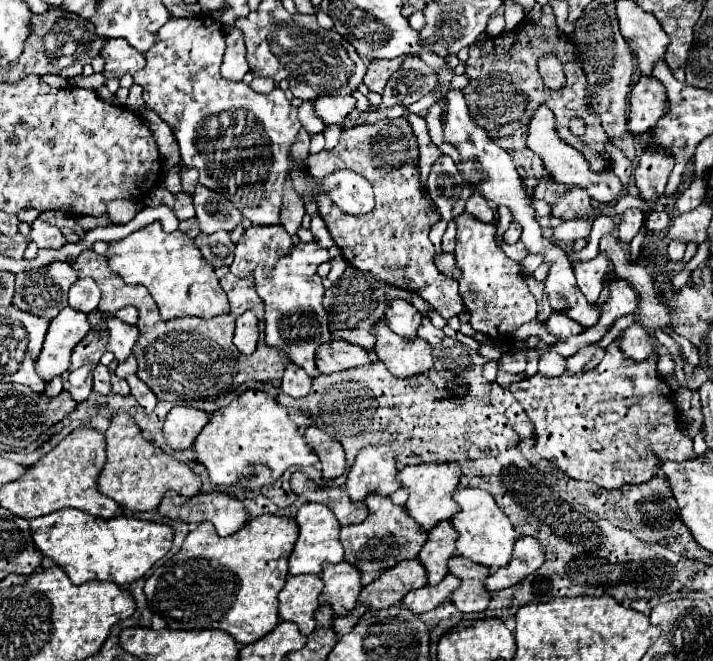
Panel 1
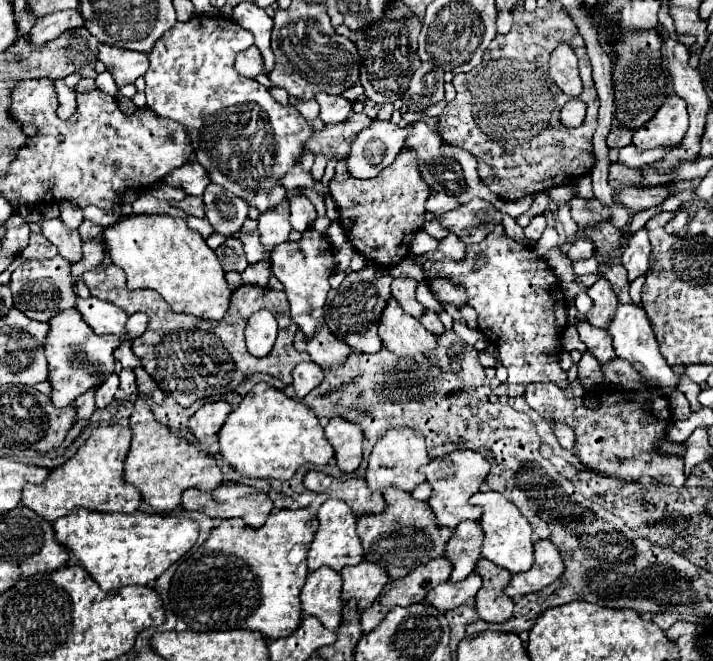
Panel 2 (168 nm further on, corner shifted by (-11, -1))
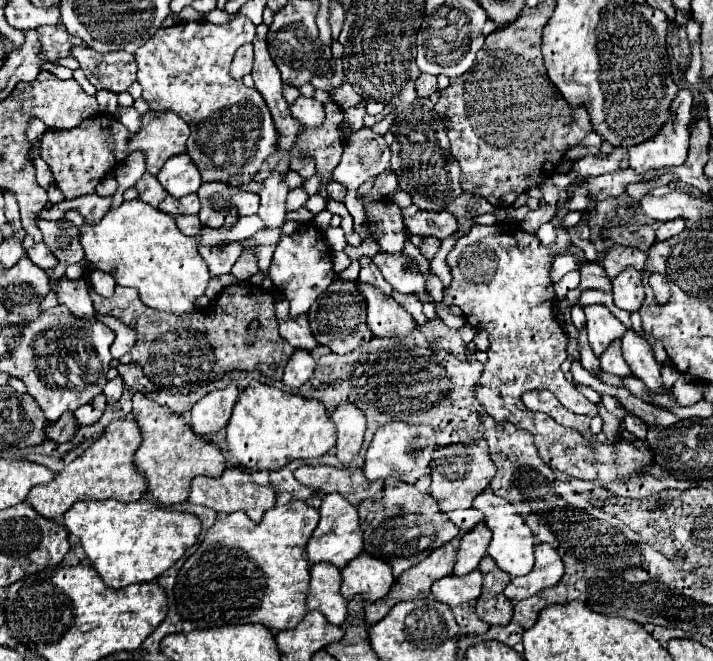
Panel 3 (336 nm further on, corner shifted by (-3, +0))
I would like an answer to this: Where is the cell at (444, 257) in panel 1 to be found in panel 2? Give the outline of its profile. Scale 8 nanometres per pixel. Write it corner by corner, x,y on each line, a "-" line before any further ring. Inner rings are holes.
450,233
448,237
444,237
438,245
436,251
428,253
428,255
420,255
420,259
454,259
454,261
460,261
464,259
464,253
466,253
466,245
454,235

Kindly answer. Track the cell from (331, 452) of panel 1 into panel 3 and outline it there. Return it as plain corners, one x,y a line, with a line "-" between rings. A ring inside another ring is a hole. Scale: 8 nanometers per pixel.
340,404
330,418
338,428
338,442
336,442
336,456
342,464
350,464
362,448
364,432
366,432
366,416
354,404

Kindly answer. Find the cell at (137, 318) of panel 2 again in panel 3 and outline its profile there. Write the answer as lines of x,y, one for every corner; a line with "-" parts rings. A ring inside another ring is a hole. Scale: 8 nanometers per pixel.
100,316
98,320
102,320
116,334
116,340
112,344
112,356
118,360
126,352
130,352
130,348
134,346
134,340
136,340
136,332
132,332
128,326
124,326
122,322
118,322
118,318
112,318
112,316

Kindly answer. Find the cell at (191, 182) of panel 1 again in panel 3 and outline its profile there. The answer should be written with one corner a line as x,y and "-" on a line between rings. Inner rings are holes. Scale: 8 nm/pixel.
188,154
172,156
158,172
158,180
164,186
164,190
174,198
192,194
202,184
200,172
196,170
196,164
192,162
192,158
188,158

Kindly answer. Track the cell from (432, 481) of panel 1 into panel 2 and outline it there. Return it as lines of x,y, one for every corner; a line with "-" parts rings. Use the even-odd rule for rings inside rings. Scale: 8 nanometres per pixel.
464,449
464,451
452,451
444,457
436,457
432,459
428,465
422,467
424,475
426,475
426,481
432,485
432,495
428,499
428,505
432,507
436,519
440,525
444,527
450,527
454,529
460,521
466,521
466,519
472,519
472,521
478,521
482,511
480,509
474,509
468,499
470,495
474,495
480,485
484,483
488,471
490,471
490,463
476,451
470,451
470,449

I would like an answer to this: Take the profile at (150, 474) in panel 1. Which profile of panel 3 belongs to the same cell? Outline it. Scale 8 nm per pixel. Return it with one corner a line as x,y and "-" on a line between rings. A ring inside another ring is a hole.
136,392
134,398
134,418
142,430
142,446
136,450
134,462
136,468
148,478
148,492
160,500
162,504
170,506
176,502
188,500
190,494
190,482
204,474
210,478
218,478
226,470
226,458
220,452
220,448
214,442
204,440
202,436
196,436
192,432
192,426
182,420
176,412
168,410
166,406
160,406
152,400
148,400
144,394

